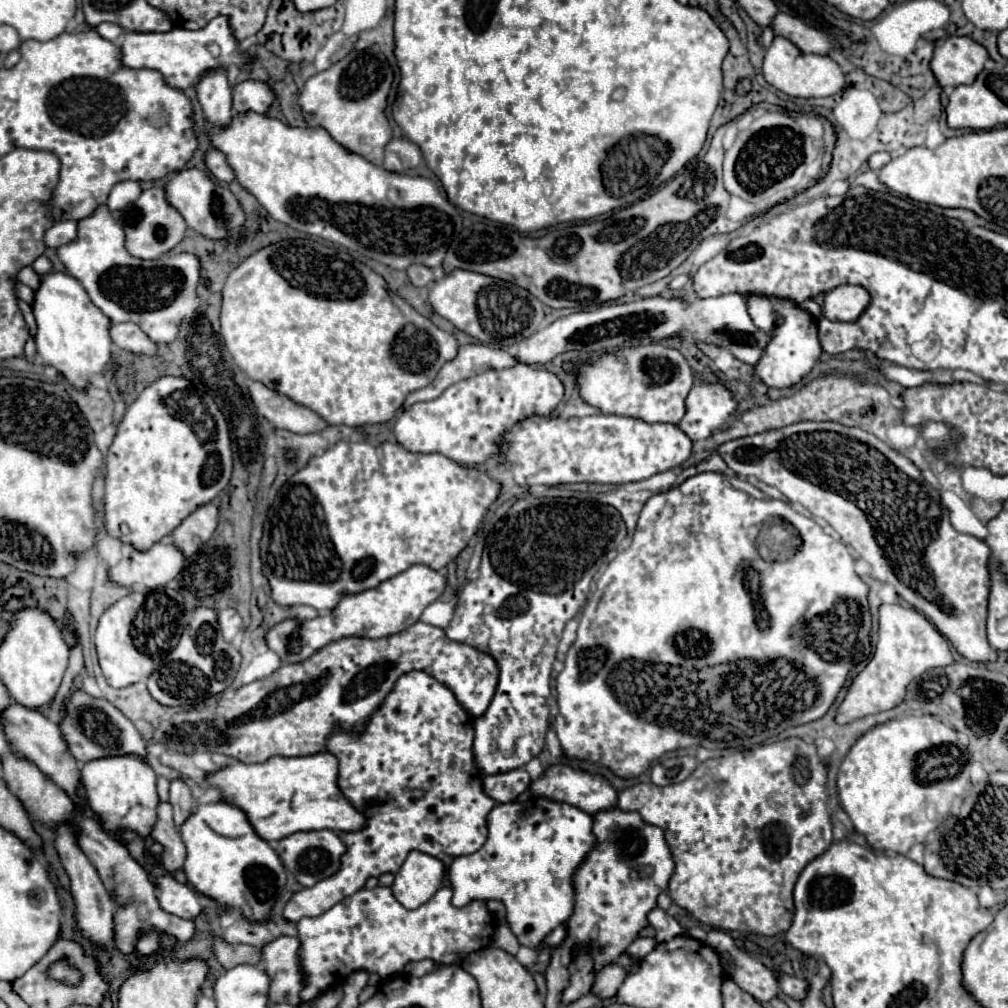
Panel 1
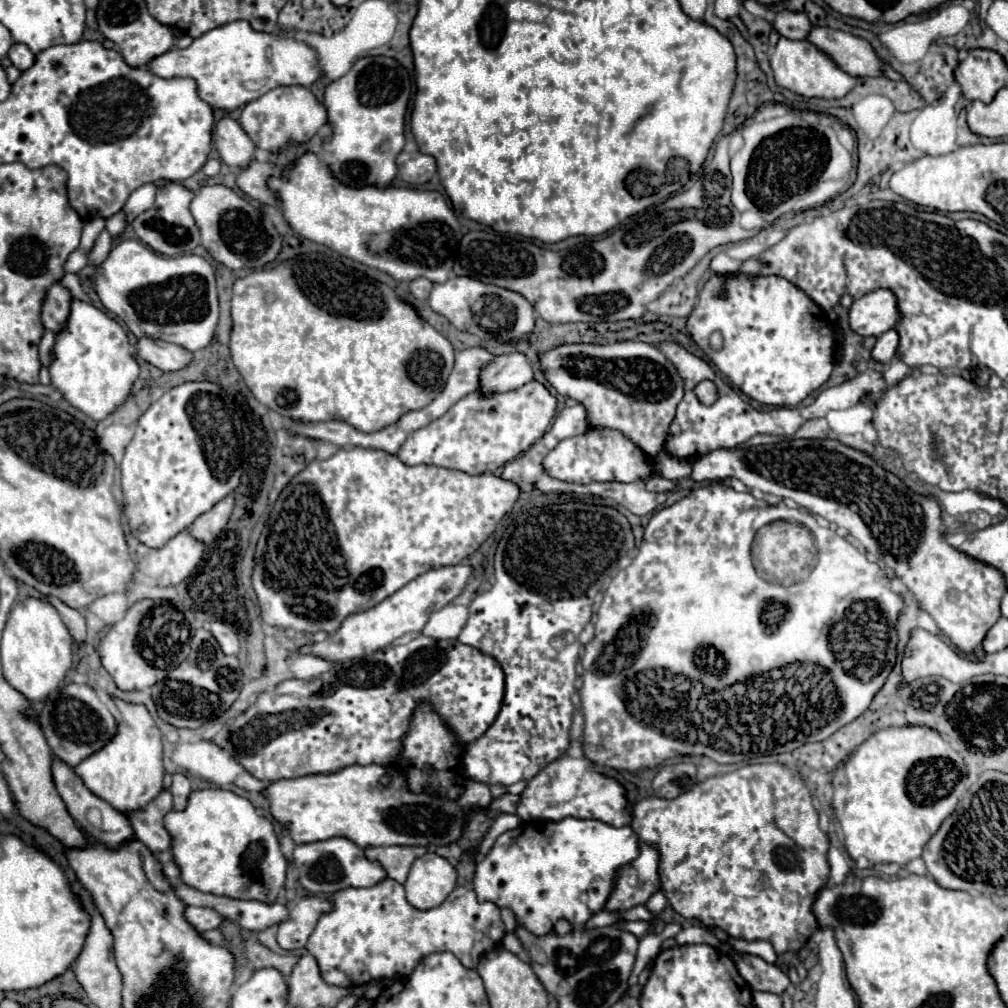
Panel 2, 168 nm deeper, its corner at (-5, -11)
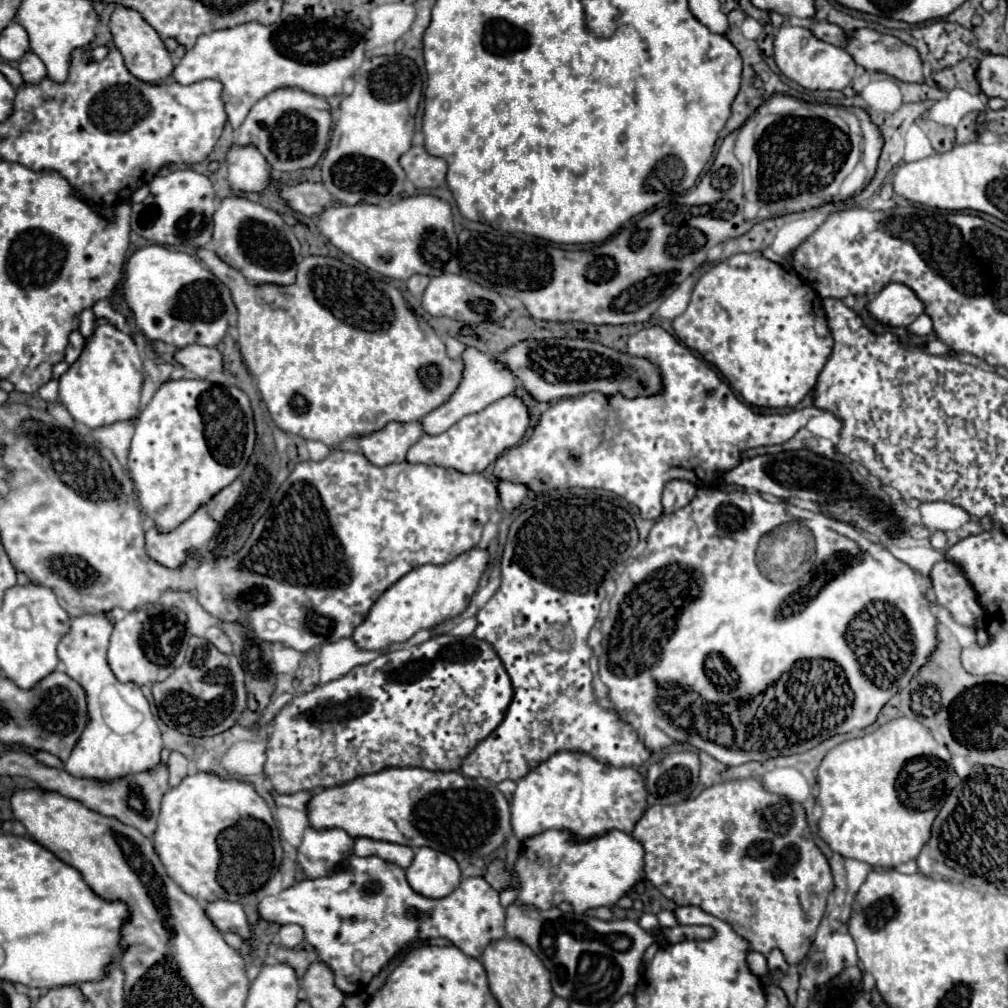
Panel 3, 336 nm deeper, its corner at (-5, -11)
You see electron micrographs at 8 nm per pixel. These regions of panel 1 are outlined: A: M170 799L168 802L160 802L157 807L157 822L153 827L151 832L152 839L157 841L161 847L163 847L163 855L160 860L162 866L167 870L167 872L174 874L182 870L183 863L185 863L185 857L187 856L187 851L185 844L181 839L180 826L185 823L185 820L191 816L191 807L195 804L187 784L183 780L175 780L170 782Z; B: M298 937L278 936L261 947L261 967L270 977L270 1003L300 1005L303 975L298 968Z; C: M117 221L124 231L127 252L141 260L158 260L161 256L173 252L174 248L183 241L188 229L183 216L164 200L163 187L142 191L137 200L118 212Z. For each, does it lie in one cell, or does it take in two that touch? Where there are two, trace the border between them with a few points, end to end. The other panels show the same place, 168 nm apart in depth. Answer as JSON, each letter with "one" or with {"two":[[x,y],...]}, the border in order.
{"A":{"two":[[169,802],[172,809],[173,822],[179,827]]},"B":"one","C":"one"}

